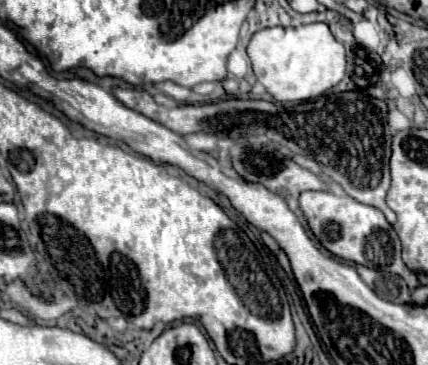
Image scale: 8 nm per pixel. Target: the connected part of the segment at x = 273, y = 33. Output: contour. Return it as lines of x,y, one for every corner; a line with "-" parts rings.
326,23
300,27
268,27
256,31
248,43
248,57
256,79
276,101
306,101
323,95
344,77
346,47
334,39

